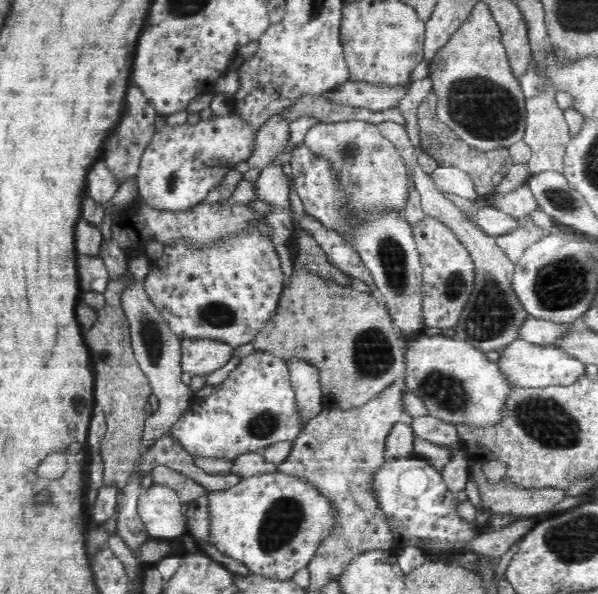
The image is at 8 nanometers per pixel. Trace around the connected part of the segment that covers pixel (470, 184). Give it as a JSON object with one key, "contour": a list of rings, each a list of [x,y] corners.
{"contour":[[[439,165],[431,174],[435,185],[443,192],[456,194],[471,202],[481,202],[483,198],[478,195],[477,187],[470,176],[450,165]]]}

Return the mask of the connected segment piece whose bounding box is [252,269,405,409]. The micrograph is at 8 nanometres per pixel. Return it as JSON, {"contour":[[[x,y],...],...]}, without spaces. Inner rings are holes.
{"contour":[[[293,269],[277,305],[277,314],[258,332],[252,343],[257,351],[272,353],[285,361],[304,358],[312,362],[321,377],[324,409],[352,409],[367,404],[405,374],[405,342],[392,329],[392,324],[393,317],[377,294],[356,291],[351,286],[343,287],[308,269]]]}

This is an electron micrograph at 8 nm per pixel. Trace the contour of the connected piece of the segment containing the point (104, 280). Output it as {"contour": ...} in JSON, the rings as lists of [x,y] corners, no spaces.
{"contour":[[[77,253],[75,264],[78,268],[80,291],[102,295],[109,282],[109,274],[101,255],[88,256]]]}

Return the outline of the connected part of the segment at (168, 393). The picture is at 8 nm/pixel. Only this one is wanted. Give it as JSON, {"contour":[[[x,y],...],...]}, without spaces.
{"contour":[[[134,280],[124,285],[120,305],[129,323],[131,347],[140,370],[150,384],[152,397],[158,400],[158,410],[152,413],[145,422],[145,432],[141,446],[147,451],[156,441],[162,440],[171,427],[188,410],[190,395],[189,386],[182,383],[181,340],[164,320],[156,305],[150,301],[141,281]]]}

